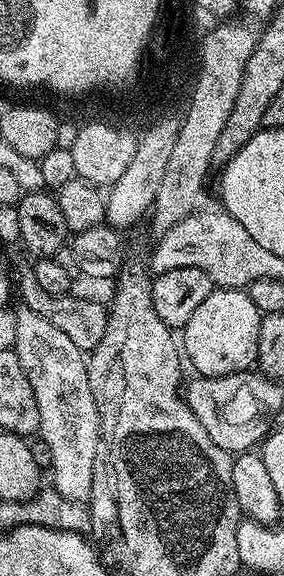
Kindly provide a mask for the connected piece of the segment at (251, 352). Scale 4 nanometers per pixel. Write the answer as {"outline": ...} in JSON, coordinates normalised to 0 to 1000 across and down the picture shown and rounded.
{"outline":[[[761,498],[736,512],[736,519],[722,519],[722,526],[708,526],[694,540],[680,540],[665,561],[644,566],[637,573],[641,611],[655,625],[658,620],[673,625],[673,634],[687,639],[683,646],[708,655],[789,655],[824,648],[873,646],[912,625],[912,576],[923,559],[926,550],[912,536],[891,533],[891,519],[877,519],[866,505]]]}

